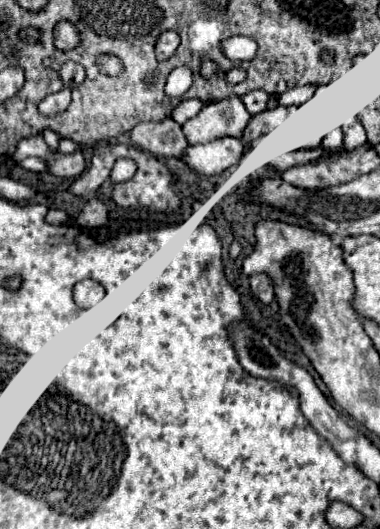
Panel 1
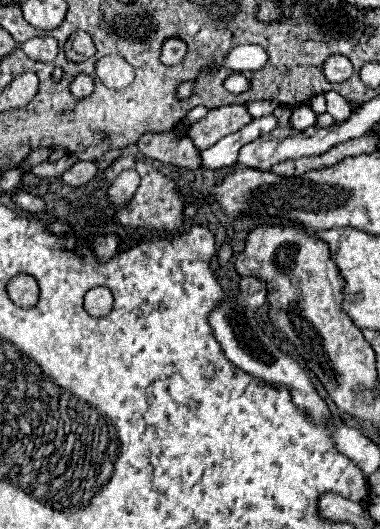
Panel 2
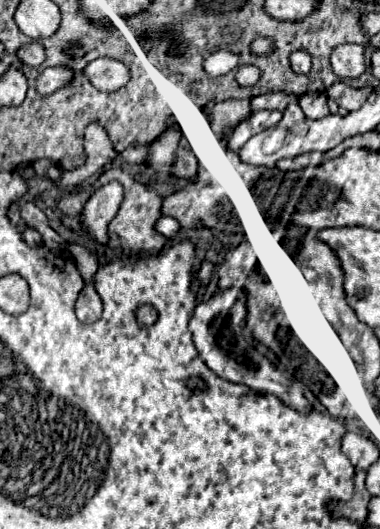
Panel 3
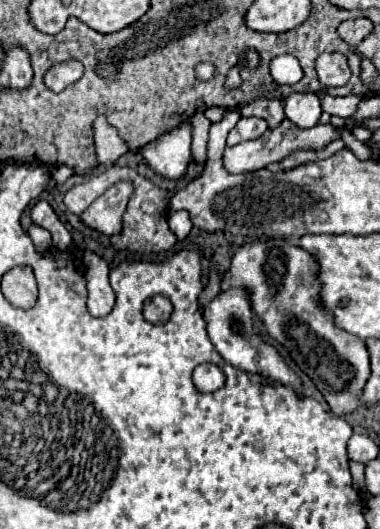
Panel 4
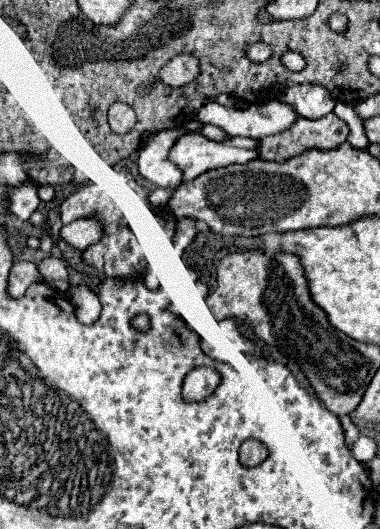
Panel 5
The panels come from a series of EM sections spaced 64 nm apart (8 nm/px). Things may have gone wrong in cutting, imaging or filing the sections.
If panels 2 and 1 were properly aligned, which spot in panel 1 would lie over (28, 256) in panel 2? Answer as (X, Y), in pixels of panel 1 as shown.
(20, 248)

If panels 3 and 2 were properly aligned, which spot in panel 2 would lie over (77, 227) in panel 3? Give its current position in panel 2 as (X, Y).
(89, 220)

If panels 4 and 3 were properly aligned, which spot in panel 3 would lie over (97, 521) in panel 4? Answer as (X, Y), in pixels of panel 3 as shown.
(87, 527)

